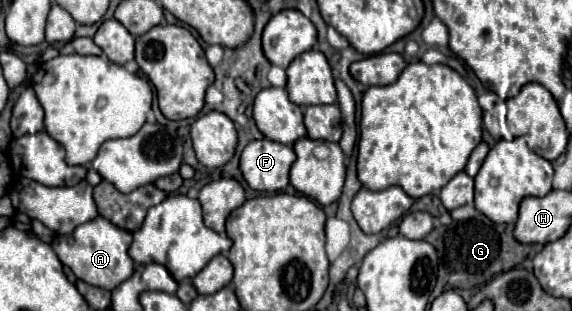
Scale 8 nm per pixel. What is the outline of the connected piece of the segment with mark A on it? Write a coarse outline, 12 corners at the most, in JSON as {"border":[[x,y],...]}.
{"border":[[104,217],[56,235],[72,273],[114,289],[134,273],[132,233]]}

